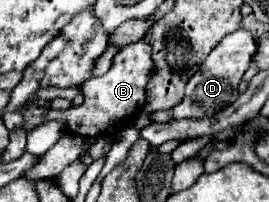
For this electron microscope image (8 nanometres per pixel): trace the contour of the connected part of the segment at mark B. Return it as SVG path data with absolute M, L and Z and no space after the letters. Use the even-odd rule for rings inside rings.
M145 40L121 48L113 58L109 72L105 72L103 76L93 76L83 84L81 90L85 102L81 106L71 106L67 110L51 110L45 106L45 122L59 120L65 124L67 130L79 130L79 136L83 138L97 138L101 134L109 134L111 128L119 128L123 122L143 110L145 86L151 76L151 68L155 68L155 62L151 60L151 46Z

